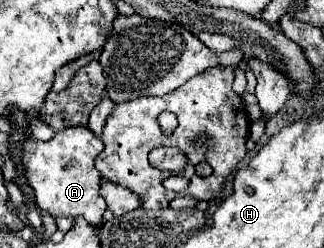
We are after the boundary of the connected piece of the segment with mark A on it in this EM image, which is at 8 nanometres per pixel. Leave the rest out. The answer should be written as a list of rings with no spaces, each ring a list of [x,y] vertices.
[[[71,127],[53,135],[51,141],[43,143],[39,139],[25,139],[25,177],[35,191],[37,205],[53,217],[85,217],[89,225],[101,225],[103,213],[107,209],[99,195],[101,175],[93,161],[103,151],[103,143],[89,127]]]

